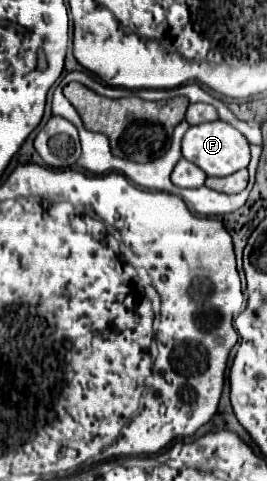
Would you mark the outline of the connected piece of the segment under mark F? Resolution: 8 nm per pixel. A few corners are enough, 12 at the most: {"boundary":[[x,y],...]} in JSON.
{"boundary":[[222,120],[190,126],[186,160],[208,176],[250,164],[250,144]]}

